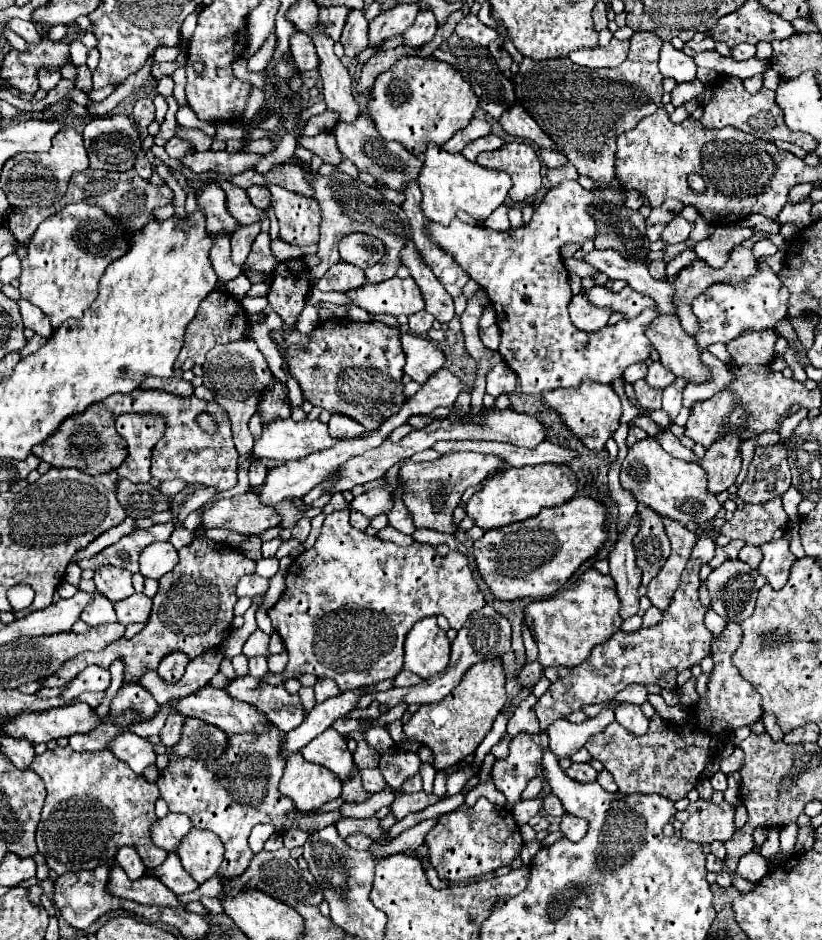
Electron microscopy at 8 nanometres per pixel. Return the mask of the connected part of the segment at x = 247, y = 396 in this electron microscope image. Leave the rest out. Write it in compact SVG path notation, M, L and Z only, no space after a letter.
M252 339L234 341L226 345L216 345L206 361L204 361L204 385L214 393L214 399L228 411L232 423L233 441L240 455L248 455L252 451L254 439L248 431L248 421L256 413L258 393L270 387L270 369L264 355L258 351Z

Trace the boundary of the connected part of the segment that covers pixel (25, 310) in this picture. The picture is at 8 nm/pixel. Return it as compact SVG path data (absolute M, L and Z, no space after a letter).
M20 299L18 305L20 305L20 313L22 313L24 327L34 329L34 331L36 331L38 335L42 335L42 337L50 337L52 325L50 325L48 317L46 317L44 313L40 313L40 309L38 309L36 305L32 305L30 301L26 301L26 299Z

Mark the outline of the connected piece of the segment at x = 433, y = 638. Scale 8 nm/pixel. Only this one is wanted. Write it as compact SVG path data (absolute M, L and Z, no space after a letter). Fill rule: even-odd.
M424 617L410 629L404 651L404 671L428 679L446 669L450 659L450 641L446 631L438 627L436 617Z

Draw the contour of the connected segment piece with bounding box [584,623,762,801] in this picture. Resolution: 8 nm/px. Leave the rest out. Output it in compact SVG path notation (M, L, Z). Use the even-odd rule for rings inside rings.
M728 623L726 631L712 641L714 673L708 679L706 701L688 711L682 727L670 725L656 713L650 721L648 733L642 737L626 733L622 725L614 721L602 733L588 739L584 747L614 775L614 781L622 793L658 793L672 801L686 797L688 791L696 787L706 761L712 759L712 749L716 749L720 741L726 741L726 733L732 733L736 727L750 725L762 717L762 695L732 663L734 649L738 649L740 643L742 629L738 623Z

